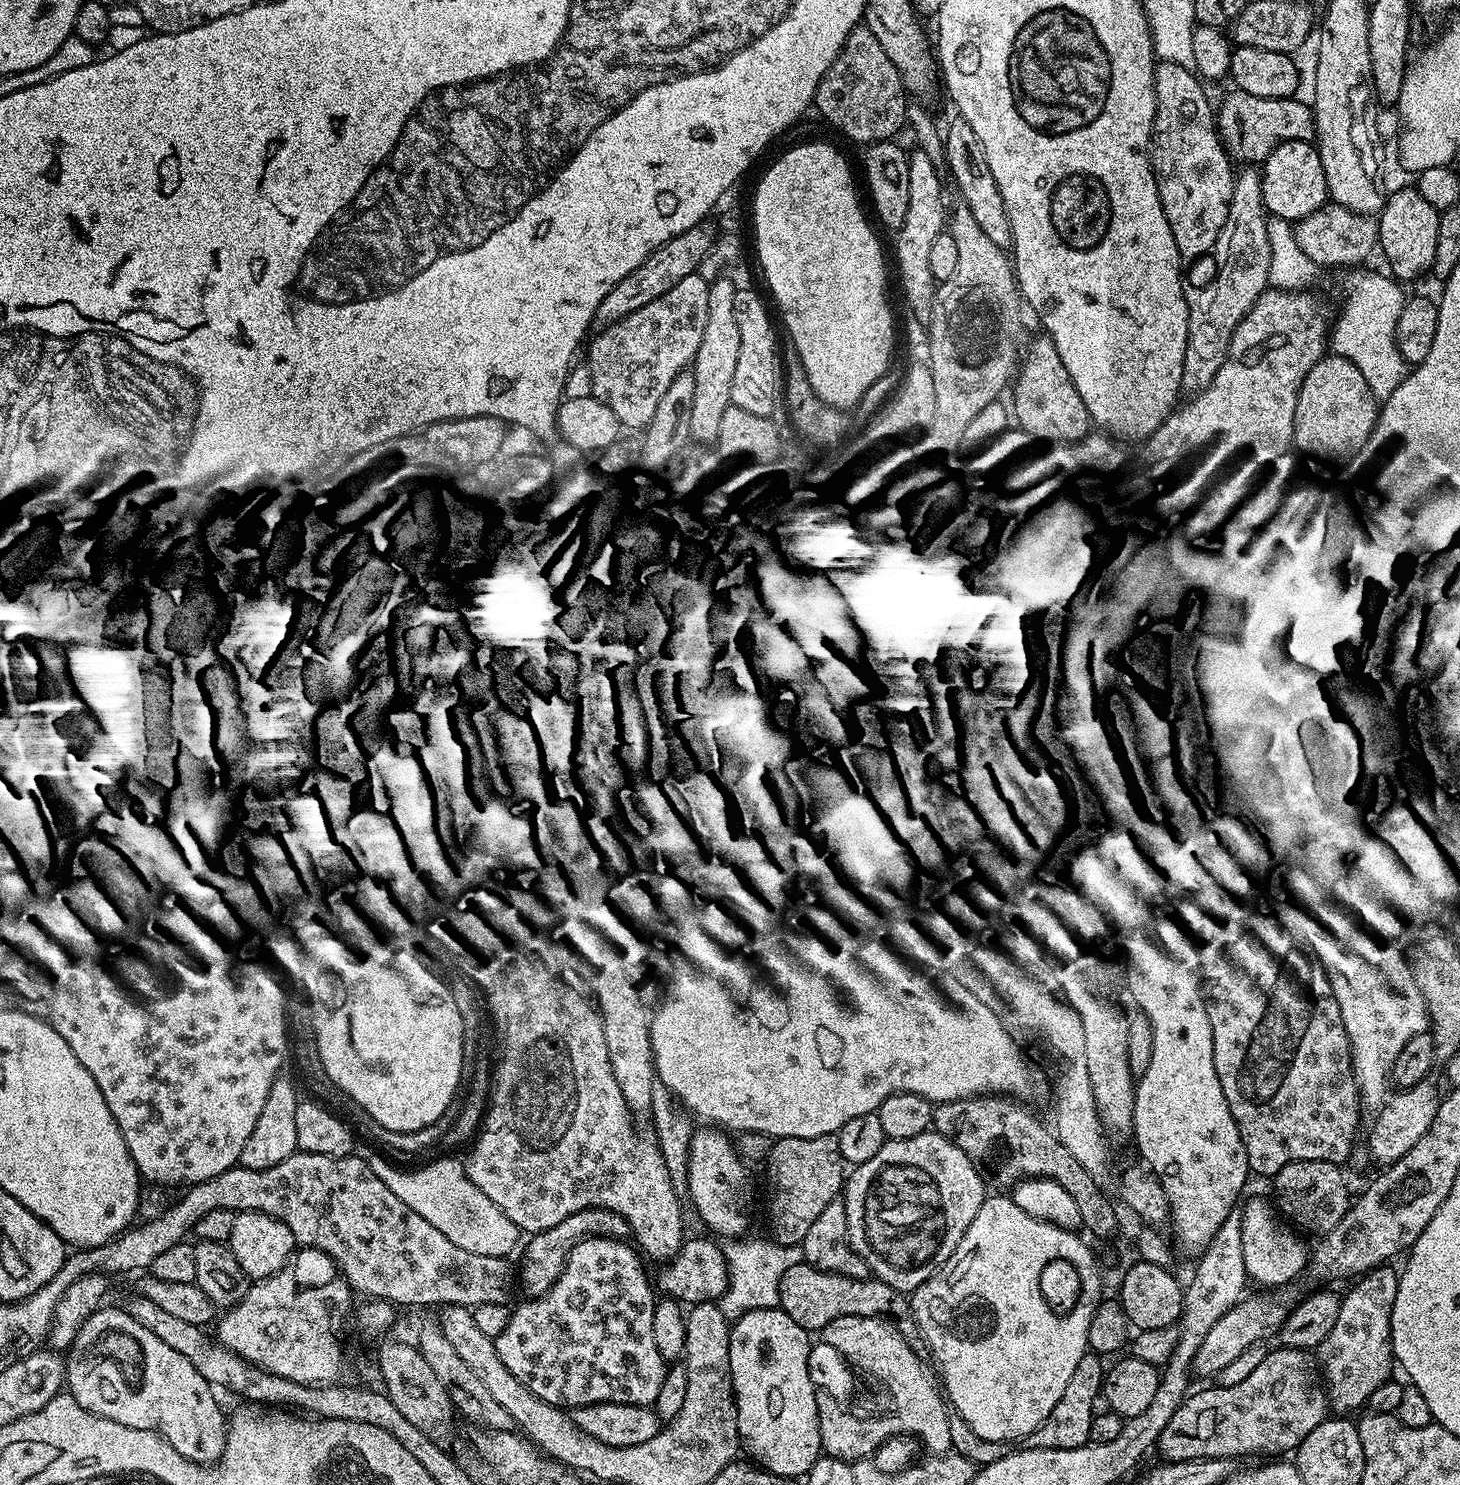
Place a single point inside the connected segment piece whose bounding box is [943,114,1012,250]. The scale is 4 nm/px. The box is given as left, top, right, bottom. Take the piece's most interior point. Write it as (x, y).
(978, 191)

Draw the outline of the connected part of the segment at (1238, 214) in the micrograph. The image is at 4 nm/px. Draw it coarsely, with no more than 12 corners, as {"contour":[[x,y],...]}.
{"contour":[[1260,172],[1232,181],[1216,277],[1188,296],[1181,389],[1218,374],[1269,287]]}

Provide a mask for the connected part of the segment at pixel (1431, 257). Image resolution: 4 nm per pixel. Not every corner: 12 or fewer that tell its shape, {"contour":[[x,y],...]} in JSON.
{"contour":[[1414,186],[1389,191],[1378,248],[1397,281],[1436,262],[1440,212]]}

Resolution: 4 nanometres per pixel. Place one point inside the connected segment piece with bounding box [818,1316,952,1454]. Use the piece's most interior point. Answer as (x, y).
(873, 1341)

